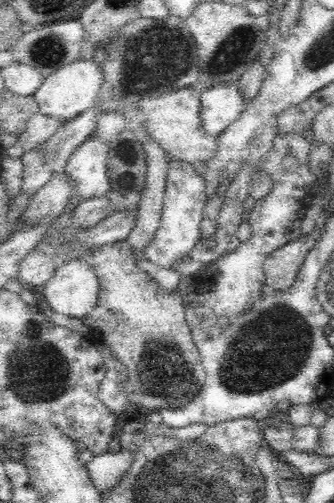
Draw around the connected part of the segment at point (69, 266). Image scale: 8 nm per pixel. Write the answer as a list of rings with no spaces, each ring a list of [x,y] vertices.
[[[67,262],[45,284],[43,294],[53,312],[83,320],[99,304],[99,280],[87,262]]]

